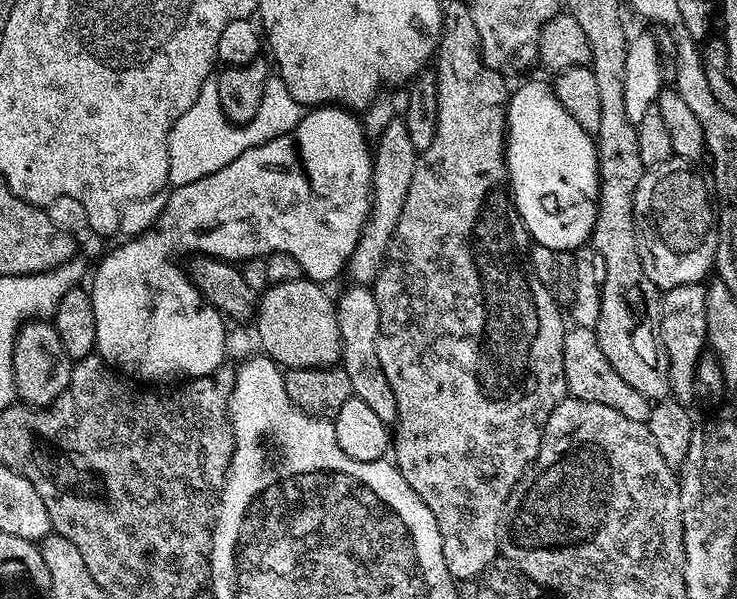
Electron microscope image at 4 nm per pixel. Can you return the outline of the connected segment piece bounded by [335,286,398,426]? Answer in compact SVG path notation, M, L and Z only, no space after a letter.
M351 286L335 301L338 330L340 331L340 358L346 375L350 377L353 396L358 397L382 422L395 425L398 402L394 398L394 390L390 382L386 382L386 374L382 370L382 362L378 362L378 338L380 337L380 319L378 318L378 302L374 298L371 287Z

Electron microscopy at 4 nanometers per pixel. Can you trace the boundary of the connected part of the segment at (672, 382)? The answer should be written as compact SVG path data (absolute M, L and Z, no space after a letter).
M703 283L687 284L686 286L674 286L663 293L660 302L660 341L664 343L664 349L668 354L668 382L671 395L685 406L692 406L698 397L696 371L699 360L706 352L708 344L708 327L706 326L706 304L708 294Z

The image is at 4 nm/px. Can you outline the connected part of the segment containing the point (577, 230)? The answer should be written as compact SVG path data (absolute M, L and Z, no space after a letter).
M528 80L511 93L508 101L508 131L506 133L508 182L516 213L522 218L529 237L535 243L557 254L571 253L591 241L596 225L596 210L600 207L600 163L596 160L596 141L562 106L556 89L544 80Z

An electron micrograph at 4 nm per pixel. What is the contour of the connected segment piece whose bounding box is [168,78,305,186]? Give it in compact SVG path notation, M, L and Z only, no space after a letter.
M269 78L264 84L264 93L262 94L262 102L258 106L258 114L254 114L254 118L249 124L233 124L216 106L211 106L212 108L196 107L200 106L188 107L173 122L172 129L168 135L168 153L170 154L168 184L172 186L198 182L198 178L206 178L206 174L214 174L214 170L222 170L222 166L234 162L234 158L238 158L238 154L242 154L254 146L265 144L290 130L294 130L294 126L298 126L298 122L305 114L305 109L302 105L293 98L290 90L286 90L286 82L282 82L279 78Z

